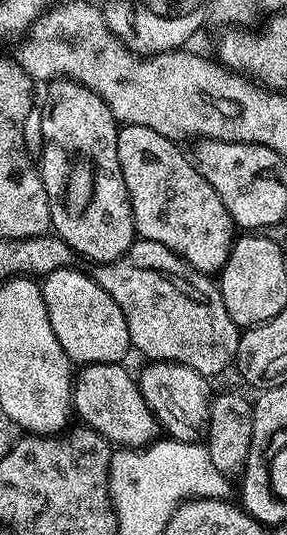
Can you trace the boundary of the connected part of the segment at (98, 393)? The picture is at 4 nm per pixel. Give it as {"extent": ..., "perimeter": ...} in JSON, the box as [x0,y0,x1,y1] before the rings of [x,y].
{"extent":[73,364,159,449],"perimeter":[[[87,364],[76,373],[73,381],[73,411],[79,417],[82,425],[94,428],[100,436],[104,436],[110,445],[120,446],[122,449],[143,448],[154,443],[159,432],[159,425],[153,411],[147,406],[143,398],[138,381],[120,364]]]}

